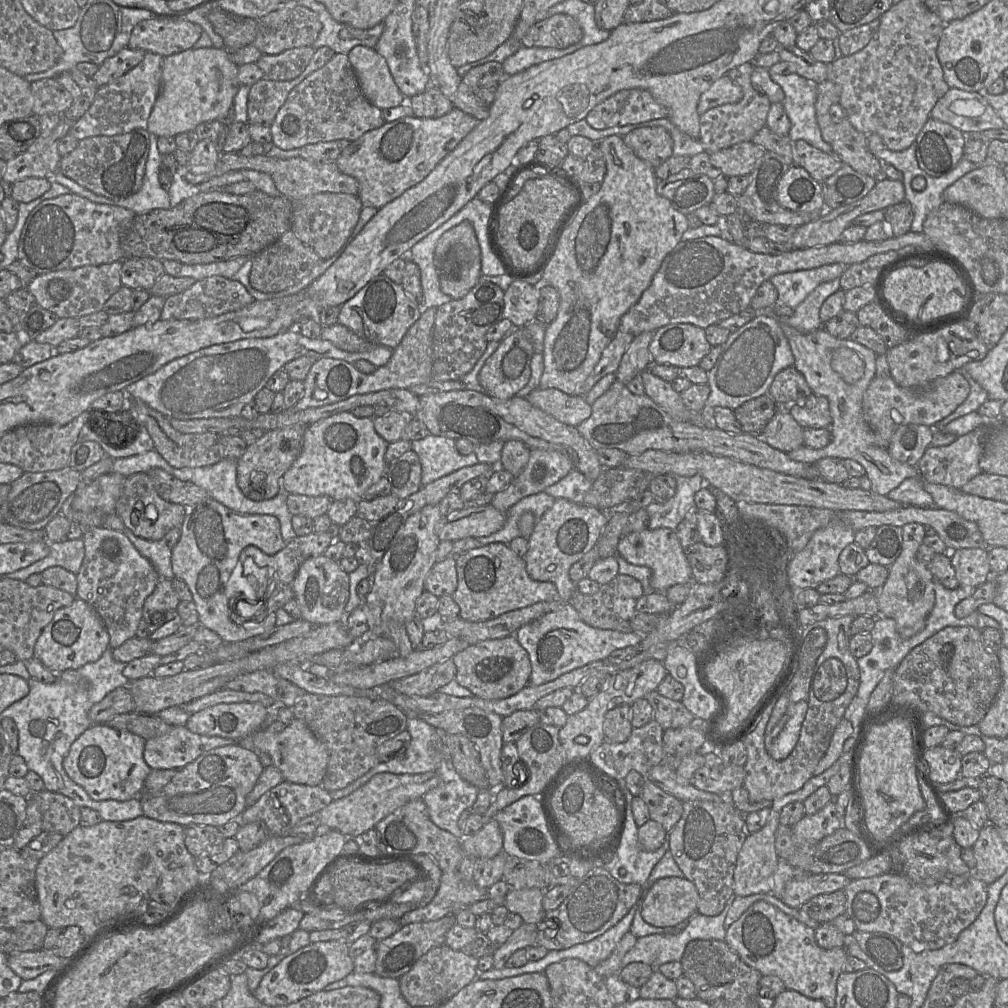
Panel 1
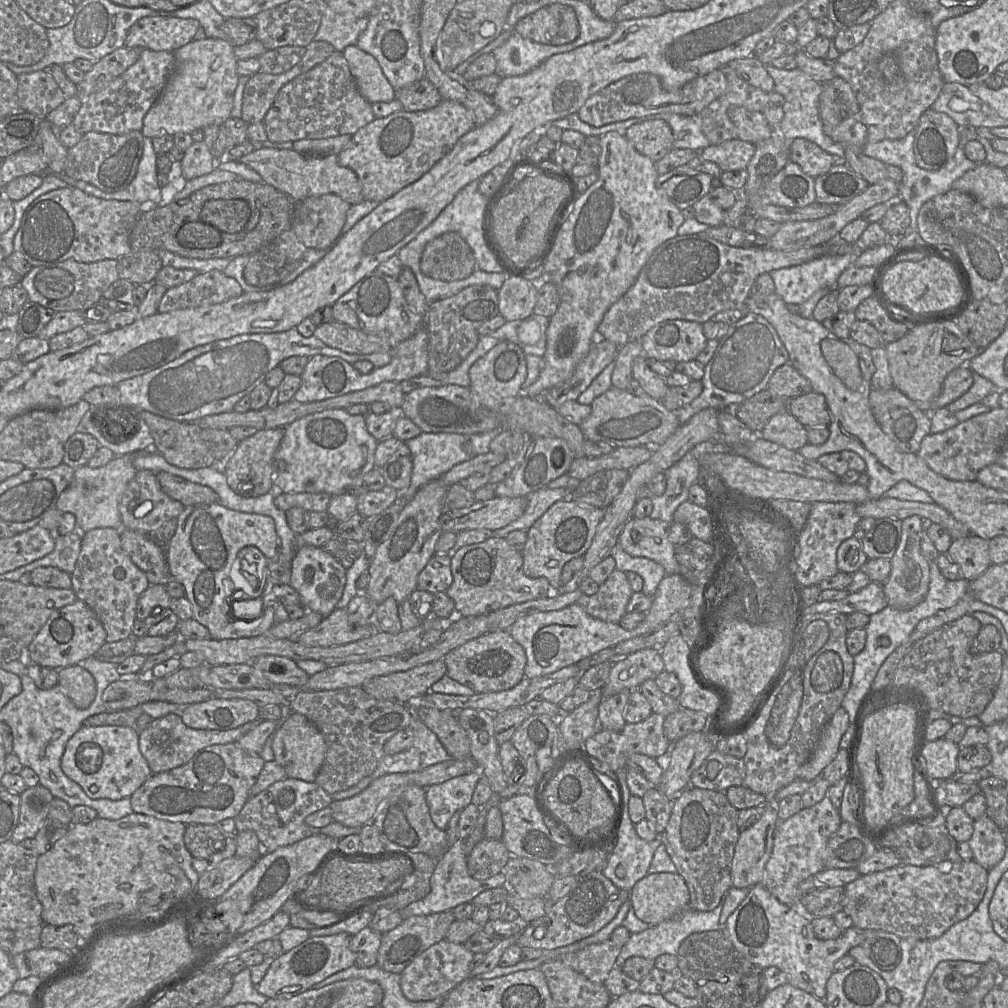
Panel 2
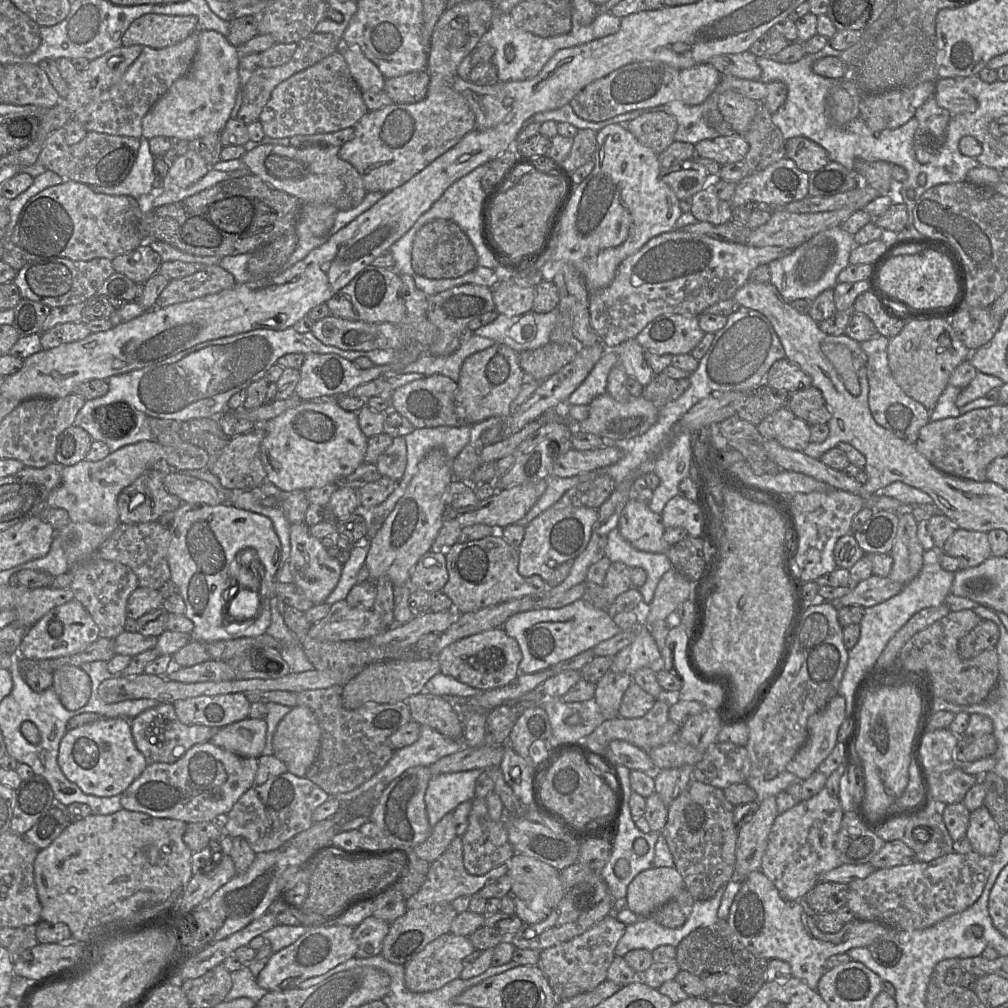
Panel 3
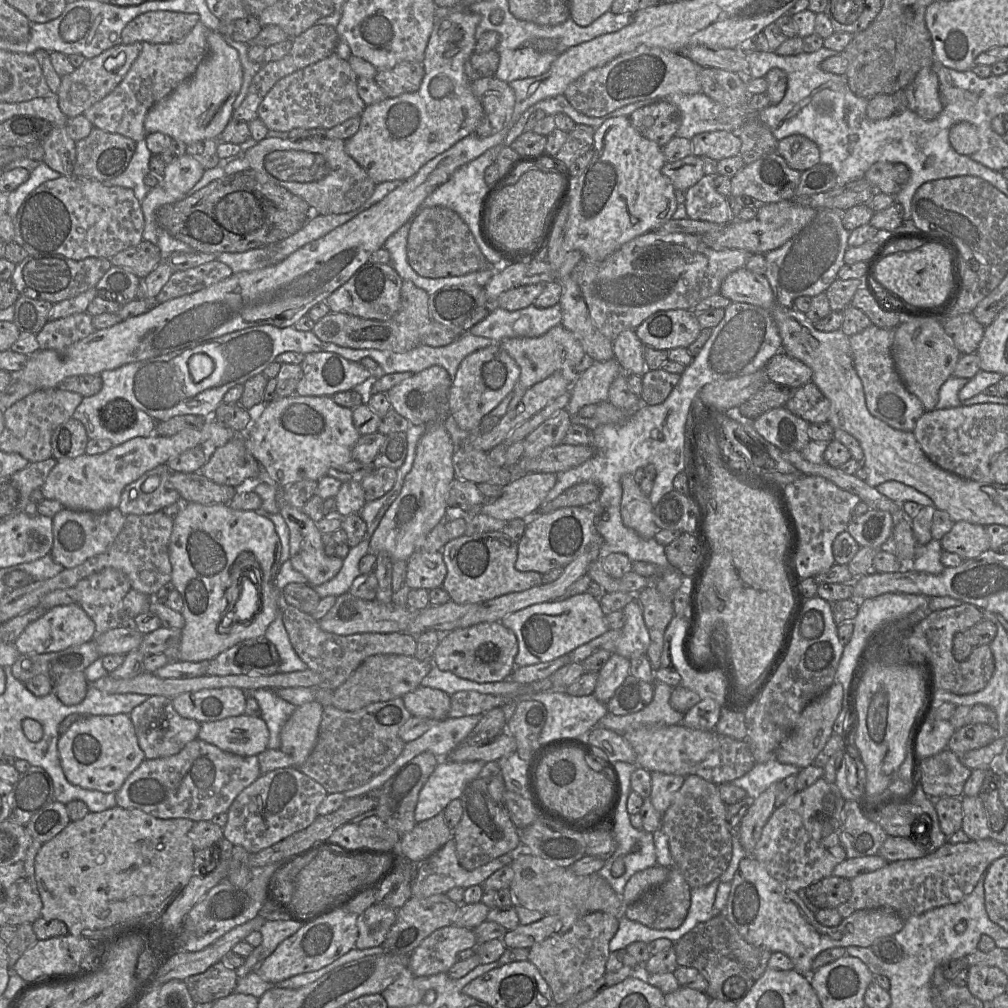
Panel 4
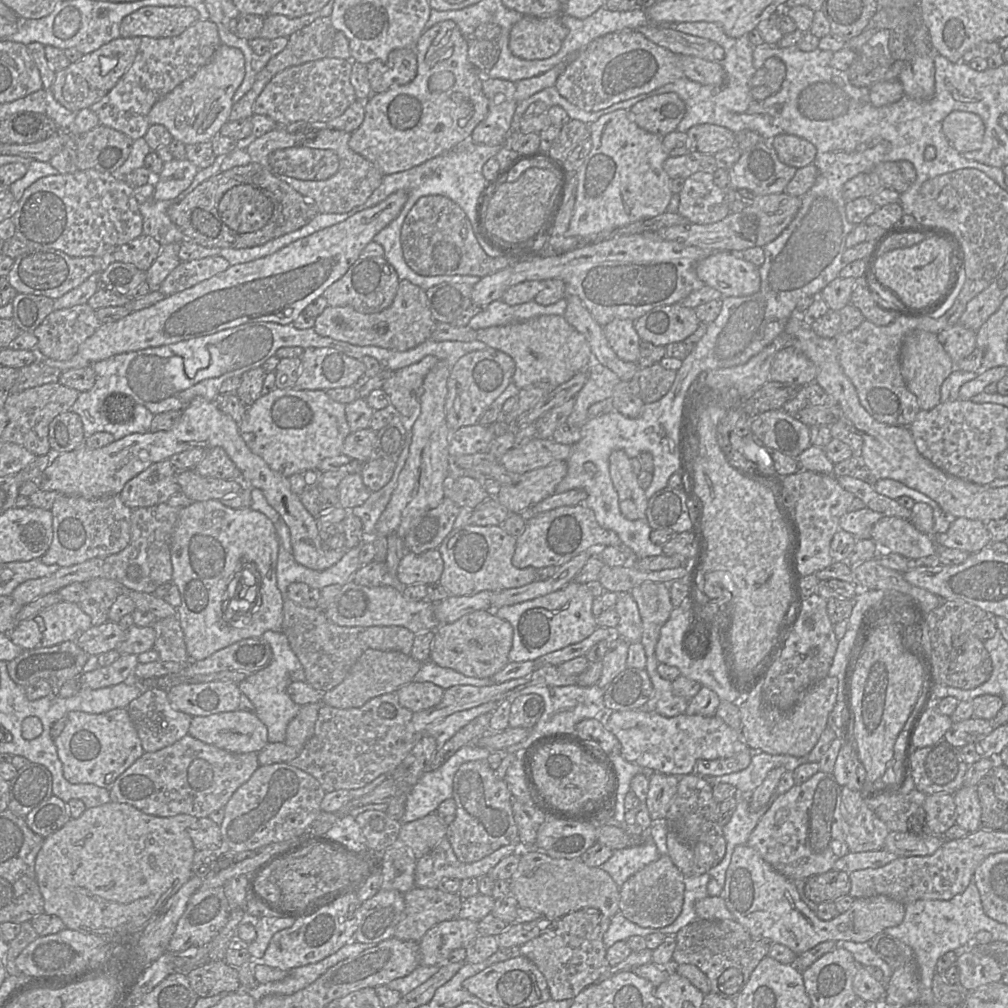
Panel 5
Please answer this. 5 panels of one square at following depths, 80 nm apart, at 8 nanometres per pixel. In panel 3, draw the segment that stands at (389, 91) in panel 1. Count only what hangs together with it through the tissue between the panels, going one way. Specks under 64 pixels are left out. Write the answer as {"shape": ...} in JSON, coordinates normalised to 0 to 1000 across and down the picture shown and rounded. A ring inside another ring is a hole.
{"shape":[[[338,47],[337,50],[345,63],[347,72],[358,90],[378,90],[382,76],[376,67],[355,48]]]}

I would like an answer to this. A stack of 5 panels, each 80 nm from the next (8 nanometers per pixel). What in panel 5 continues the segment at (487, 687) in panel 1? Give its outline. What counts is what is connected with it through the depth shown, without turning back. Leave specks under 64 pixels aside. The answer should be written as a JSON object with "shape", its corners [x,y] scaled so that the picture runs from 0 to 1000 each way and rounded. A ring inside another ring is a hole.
{"shape":[[[474,605],[458,611],[449,618],[438,619],[431,625],[427,655],[435,661],[449,664],[464,672],[486,673],[505,658],[508,638],[509,623],[505,617],[495,613],[489,606]]]}

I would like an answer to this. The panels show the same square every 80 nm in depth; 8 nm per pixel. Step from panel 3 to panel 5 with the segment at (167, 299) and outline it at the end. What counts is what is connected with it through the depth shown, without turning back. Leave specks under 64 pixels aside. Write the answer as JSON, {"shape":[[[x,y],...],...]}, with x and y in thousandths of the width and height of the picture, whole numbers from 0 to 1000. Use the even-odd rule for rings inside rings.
{"shape":[[[217,253],[179,260],[157,288],[164,294],[175,292],[223,269],[227,264],[228,261]]]}

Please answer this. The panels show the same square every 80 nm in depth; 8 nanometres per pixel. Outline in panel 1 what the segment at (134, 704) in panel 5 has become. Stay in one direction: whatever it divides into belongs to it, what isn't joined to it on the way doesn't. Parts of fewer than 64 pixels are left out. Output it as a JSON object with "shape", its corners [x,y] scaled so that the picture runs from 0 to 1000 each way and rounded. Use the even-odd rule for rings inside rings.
{"shape":[[[170,720],[168,726],[145,734],[143,753],[150,763],[181,763],[202,746],[232,737],[228,732],[191,727],[185,720]]]}

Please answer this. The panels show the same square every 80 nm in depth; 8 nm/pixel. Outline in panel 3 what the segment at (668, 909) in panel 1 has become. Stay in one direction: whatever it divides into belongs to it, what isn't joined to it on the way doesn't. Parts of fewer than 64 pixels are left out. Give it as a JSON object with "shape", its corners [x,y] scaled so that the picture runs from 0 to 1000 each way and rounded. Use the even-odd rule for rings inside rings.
{"shape":[[[647,860],[634,866],[624,877],[621,899],[635,911],[641,911],[678,882],[680,876],[670,861]]]}

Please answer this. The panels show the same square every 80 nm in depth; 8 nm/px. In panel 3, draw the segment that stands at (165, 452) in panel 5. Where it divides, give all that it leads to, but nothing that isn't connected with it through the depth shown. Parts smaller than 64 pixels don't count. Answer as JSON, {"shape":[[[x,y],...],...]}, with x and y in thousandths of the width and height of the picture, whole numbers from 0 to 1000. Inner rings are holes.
{"shape":[[[144,437],[129,440],[110,448],[95,458],[85,455],[65,462],[61,480],[48,492],[50,504],[63,505],[70,518],[89,518],[98,521],[116,521],[118,518],[117,492],[158,456],[164,455],[164,445],[155,437]],[[303,519],[288,521],[288,567],[291,578],[301,585],[306,594],[312,600],[323,596],[324,592],[332,584],[340,564],[335,555],[328,553],[319,538],[307,528],[307,522]]]}

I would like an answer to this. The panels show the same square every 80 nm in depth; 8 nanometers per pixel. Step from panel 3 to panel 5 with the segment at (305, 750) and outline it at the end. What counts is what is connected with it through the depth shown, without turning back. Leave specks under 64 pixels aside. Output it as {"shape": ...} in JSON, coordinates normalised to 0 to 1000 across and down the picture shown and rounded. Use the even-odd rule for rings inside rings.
{"shape":[[[307,697],[299,700],[295,709],[284,722],[283,737],[294,743],[300,743],[312,727],[315,706],[320,697]]]}

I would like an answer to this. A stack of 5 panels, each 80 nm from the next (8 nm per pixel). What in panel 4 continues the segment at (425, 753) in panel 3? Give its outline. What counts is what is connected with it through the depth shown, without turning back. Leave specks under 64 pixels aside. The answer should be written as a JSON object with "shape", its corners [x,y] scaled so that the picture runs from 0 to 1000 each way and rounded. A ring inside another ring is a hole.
{"shape":[[[479,709],[442,712],[435,715],[416,732],[403,737],[395,752],[378,767],[359,780],[340,786],[343,793],[378,783],[397,763],[420,746],[427,746],[436,753],[442,753],[450,743],[462,735]]]}

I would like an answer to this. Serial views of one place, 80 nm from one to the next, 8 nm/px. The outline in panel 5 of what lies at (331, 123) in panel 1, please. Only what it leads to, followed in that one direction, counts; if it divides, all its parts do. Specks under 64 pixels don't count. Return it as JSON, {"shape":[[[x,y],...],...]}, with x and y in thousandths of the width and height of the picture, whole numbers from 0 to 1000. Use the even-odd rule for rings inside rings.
{"shape":[[[322,57],[275,72],[251,103],[251,113],[271,118],[275,126],[295,121],[325,121],[338,115],[354,99],[347,81],[349,61]]]}

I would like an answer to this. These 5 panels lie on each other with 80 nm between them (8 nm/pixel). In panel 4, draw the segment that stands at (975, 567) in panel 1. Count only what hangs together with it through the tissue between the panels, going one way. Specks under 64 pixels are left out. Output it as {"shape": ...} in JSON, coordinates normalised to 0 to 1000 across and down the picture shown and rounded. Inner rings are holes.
{"shape":[[[959,517],[947,518],[933,538],[937,547],[951,551],[955,557],[968,554],[982,545],[978,523]]]}

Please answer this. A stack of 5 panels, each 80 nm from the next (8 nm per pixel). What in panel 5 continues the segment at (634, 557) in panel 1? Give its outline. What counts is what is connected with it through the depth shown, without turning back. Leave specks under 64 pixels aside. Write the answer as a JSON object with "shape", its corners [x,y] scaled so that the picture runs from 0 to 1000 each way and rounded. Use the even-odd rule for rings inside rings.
{"shape":[[[610,446],[605,450],[604,468],[617,511],[624,516],[640,515],[644,494],[635,483],[620,447]]]}

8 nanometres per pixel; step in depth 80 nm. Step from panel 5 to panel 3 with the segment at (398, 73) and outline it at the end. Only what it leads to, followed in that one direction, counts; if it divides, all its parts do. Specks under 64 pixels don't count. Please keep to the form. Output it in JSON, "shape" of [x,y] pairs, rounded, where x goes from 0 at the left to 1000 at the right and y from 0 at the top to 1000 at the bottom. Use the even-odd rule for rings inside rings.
{"shape":[[[421,68],[395,76],[382,77],[380,89],[391,102],[409,103],[423,96],[426,81],[426,73]]]}

